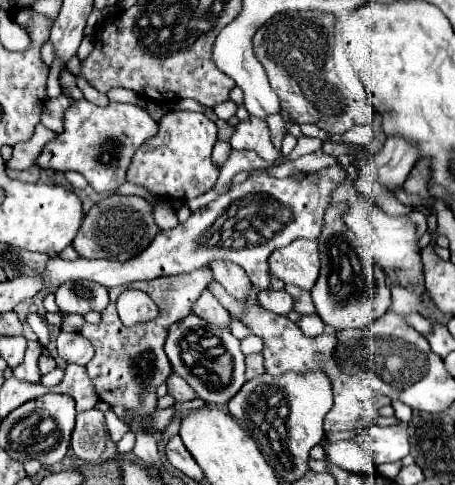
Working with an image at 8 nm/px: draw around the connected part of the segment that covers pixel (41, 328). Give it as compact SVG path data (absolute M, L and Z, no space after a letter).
M34 313L28 314L26 321L38 336L39 343L47 348L49 344L49 329L47 328L47 323Z

